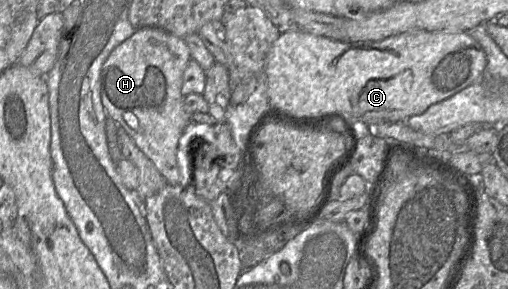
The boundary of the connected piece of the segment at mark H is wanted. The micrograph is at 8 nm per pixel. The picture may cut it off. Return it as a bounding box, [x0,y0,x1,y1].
[101,27,192,185]

